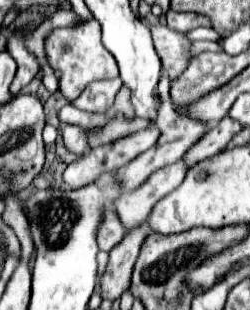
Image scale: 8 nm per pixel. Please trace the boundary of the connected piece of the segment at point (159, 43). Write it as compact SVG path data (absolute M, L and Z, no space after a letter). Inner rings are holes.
M153 25L151 27L153 33L153 43L155 49L163 61L163 69L169 75L169 79L175 79L189 61L189 47L191 41L185 39L183 33L169 29L167 25Z

